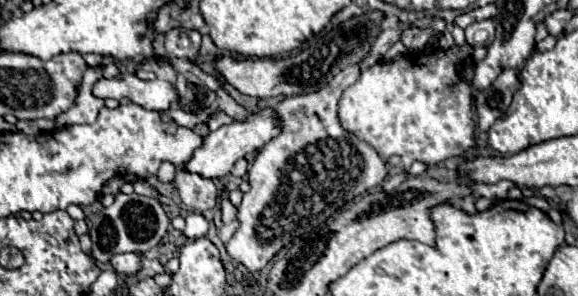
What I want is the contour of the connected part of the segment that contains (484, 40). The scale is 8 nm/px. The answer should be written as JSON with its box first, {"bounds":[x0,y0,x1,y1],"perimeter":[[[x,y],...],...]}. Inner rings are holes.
{"bounds":[466,20,494,48],"perimeter":[[[482,20],[482,22],[474,22],[470,24],[466,30],[466,44],[476,48],[476,46],[484,46],[488,48],[494,40],[494,20]]]}

